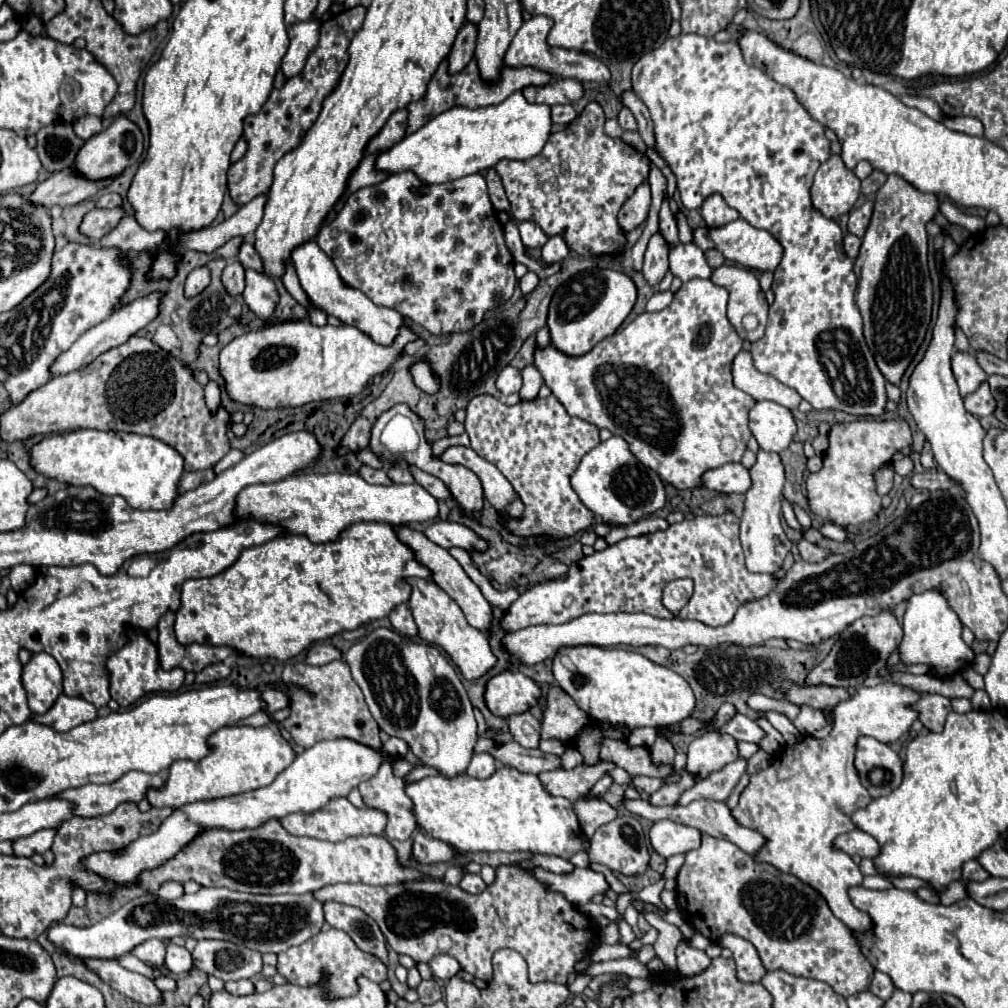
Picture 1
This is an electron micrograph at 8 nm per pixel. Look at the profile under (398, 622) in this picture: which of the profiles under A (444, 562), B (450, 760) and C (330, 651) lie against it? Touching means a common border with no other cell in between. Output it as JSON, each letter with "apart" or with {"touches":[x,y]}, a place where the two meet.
{"A":"apart","B":{"touches":[404,634]},"C":"apart"}

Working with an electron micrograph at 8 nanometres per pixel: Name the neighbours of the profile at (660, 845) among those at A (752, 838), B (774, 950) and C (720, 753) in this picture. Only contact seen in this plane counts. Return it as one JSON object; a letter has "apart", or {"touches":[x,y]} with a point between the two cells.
{"A":{"touches":[680,823]},"B":{"touches":[697,847]},"C":"apart"}

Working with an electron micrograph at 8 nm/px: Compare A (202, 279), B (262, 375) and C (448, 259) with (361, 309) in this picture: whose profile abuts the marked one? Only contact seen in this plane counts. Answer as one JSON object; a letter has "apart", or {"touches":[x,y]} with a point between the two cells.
{"A":"apart","B":{"touches":[370,335]},"C":{"touches":[356,288]}}

